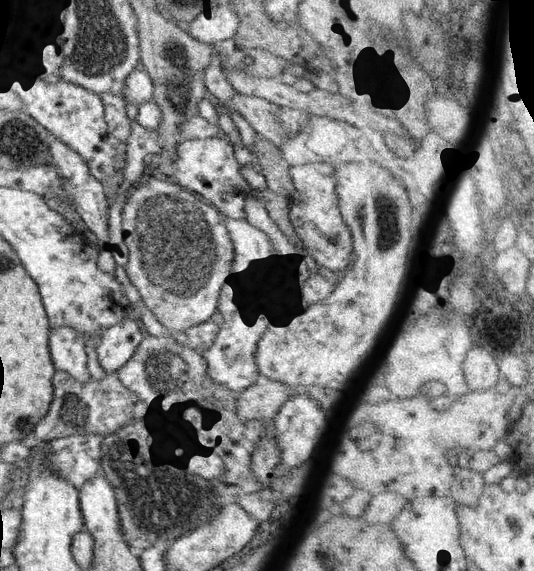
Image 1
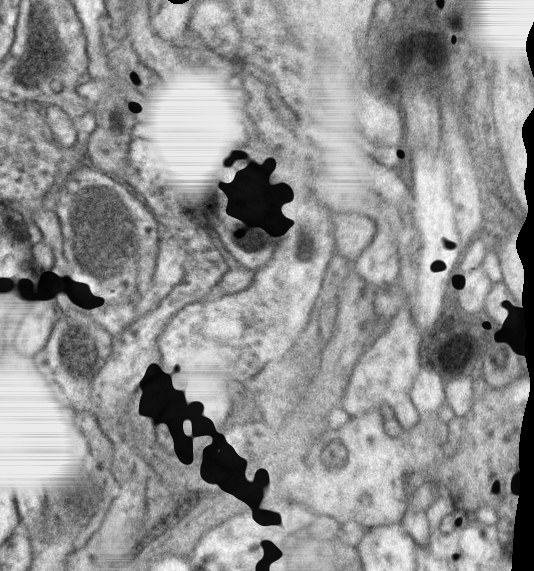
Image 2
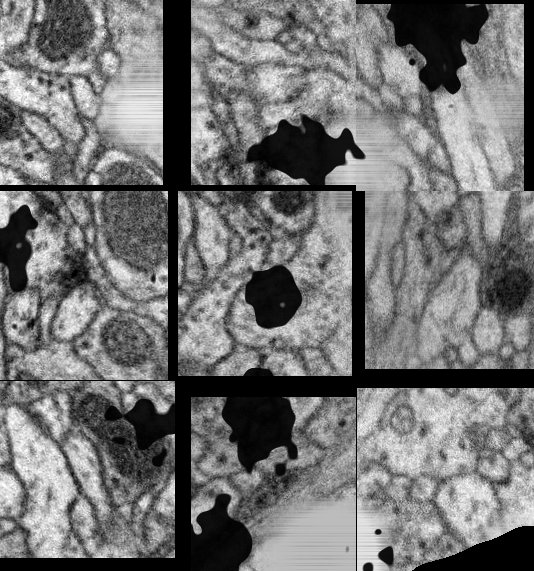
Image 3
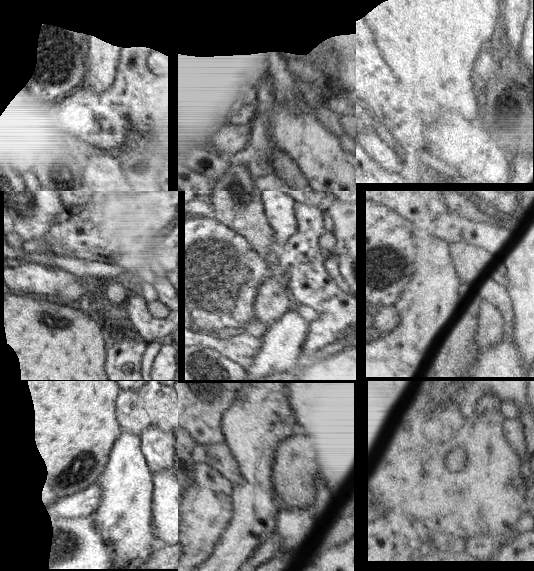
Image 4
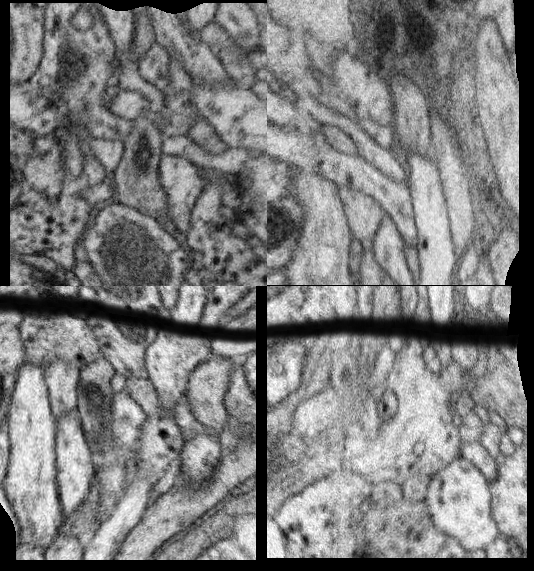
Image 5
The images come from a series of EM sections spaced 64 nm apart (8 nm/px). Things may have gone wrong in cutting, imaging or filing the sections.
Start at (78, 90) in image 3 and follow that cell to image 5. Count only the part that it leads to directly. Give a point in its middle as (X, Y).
(35, 226)

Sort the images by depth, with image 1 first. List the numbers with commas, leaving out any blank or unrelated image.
1, 3, 2, 5, 4

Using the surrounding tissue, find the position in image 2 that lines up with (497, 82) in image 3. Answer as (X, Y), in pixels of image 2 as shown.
(480, 132)

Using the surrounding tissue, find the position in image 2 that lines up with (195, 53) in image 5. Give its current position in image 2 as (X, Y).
(165, 54)

